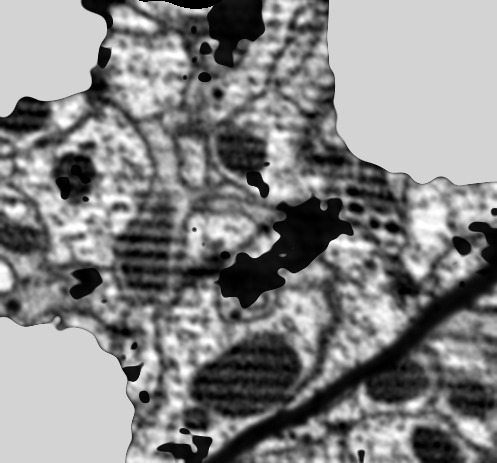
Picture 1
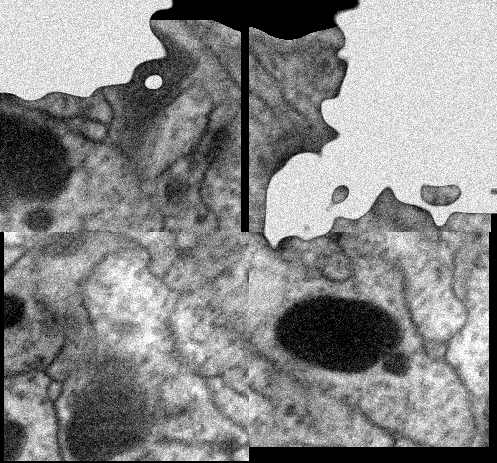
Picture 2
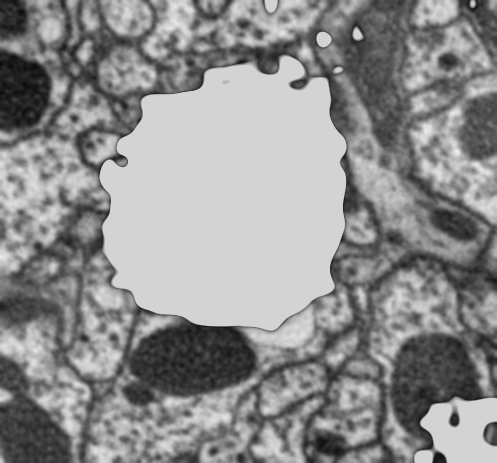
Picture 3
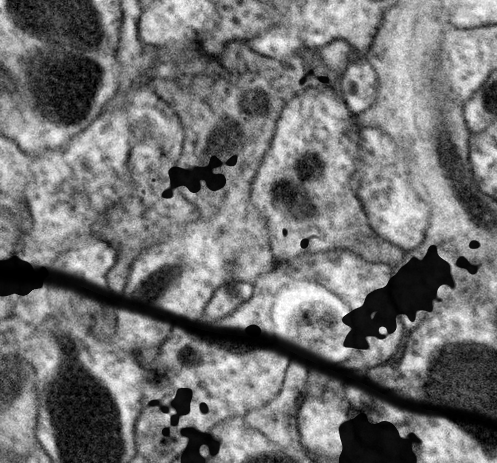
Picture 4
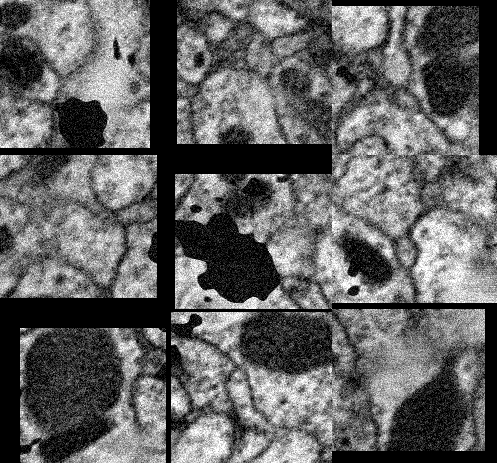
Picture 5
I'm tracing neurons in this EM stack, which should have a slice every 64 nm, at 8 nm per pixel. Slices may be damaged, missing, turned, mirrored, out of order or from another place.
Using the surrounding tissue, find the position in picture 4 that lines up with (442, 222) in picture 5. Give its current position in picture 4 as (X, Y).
(83, 248)

